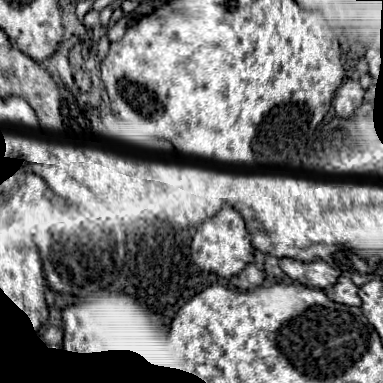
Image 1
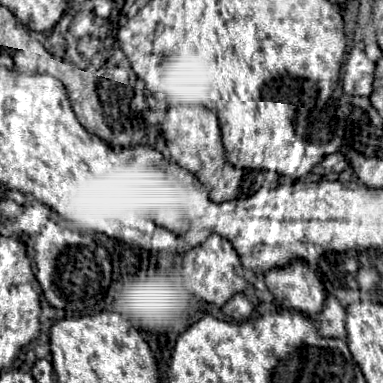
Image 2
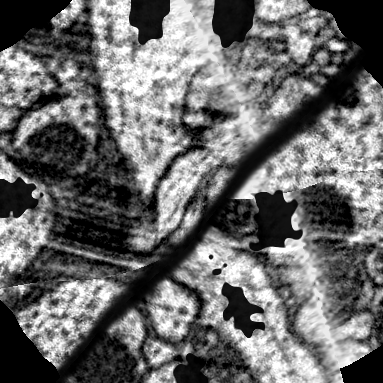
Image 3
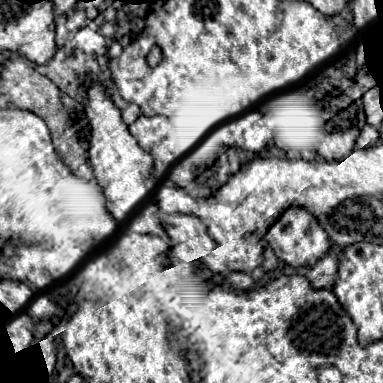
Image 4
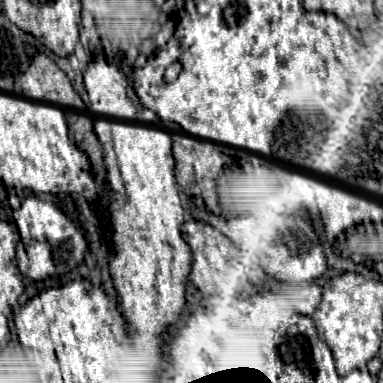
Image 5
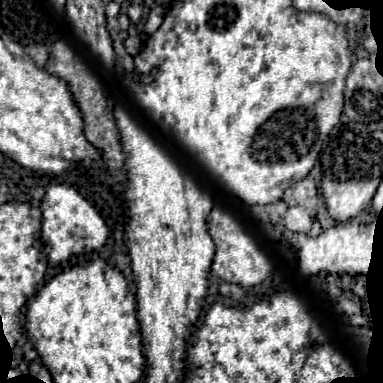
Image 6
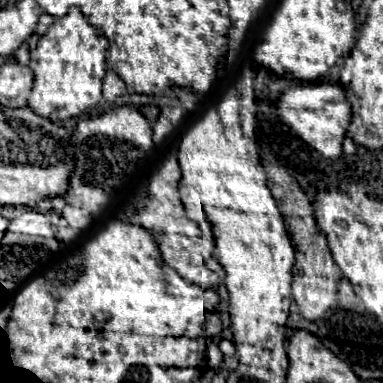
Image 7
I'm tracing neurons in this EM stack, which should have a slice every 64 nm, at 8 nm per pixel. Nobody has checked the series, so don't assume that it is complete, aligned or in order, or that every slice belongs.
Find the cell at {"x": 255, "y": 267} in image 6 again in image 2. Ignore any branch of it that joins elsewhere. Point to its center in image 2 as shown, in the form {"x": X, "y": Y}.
{"x": 213, "y": 271}

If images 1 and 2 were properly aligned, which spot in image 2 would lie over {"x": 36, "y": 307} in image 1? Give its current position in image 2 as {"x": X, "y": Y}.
{"x": 28, "y": 326}

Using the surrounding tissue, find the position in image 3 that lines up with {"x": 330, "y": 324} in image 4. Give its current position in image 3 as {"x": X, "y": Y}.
{"x": 112, "y": 379}

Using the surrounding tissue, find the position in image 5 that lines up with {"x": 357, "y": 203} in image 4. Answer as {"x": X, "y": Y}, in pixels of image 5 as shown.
{"x": 359, "y": 233}

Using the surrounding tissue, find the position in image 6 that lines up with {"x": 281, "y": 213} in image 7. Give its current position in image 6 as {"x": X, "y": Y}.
{"x": 113, "y": 129}

